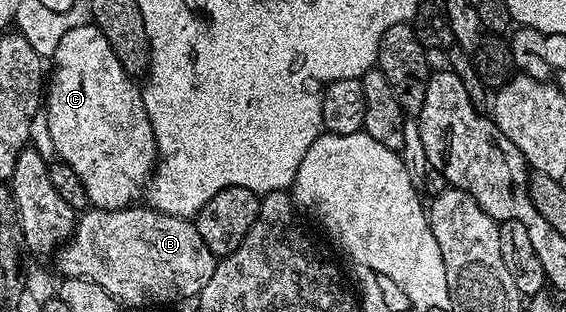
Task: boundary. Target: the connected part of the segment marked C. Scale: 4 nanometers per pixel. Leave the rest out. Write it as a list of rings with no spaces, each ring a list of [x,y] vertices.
[[[86,24],[73,27],[60,38],[53,55],[55,71],[50,71],[49,85],[45,90],[45,111],[49,131],[53,136],[58,161],[69,164],[85,184],[88,203],[97,210],[124,210],[145,187],[157,165],[153,124],[145,112],[142,89],[136,79],[121,68],[117,52],[105,40],[98,26]]]

